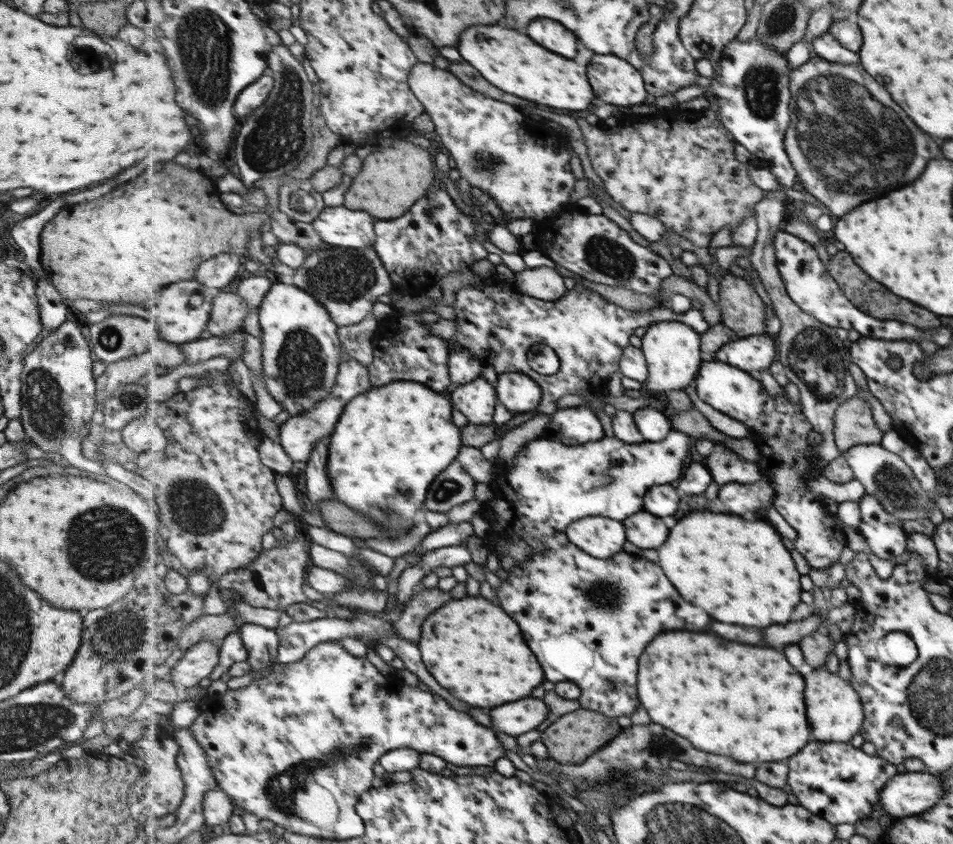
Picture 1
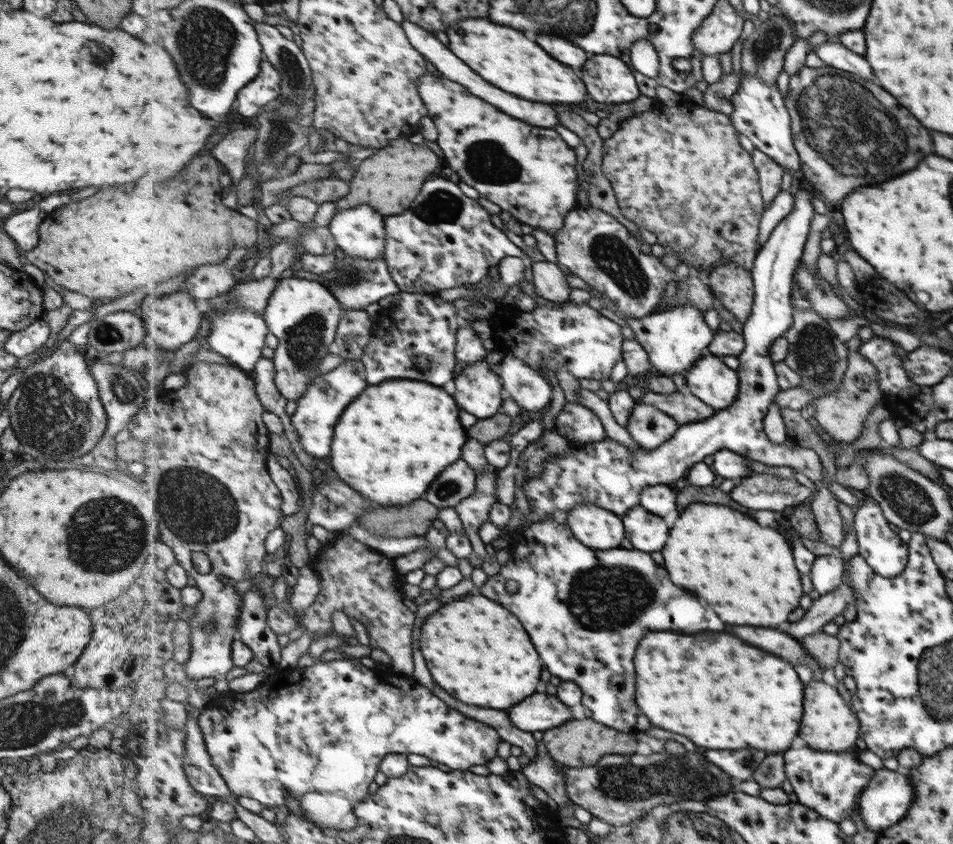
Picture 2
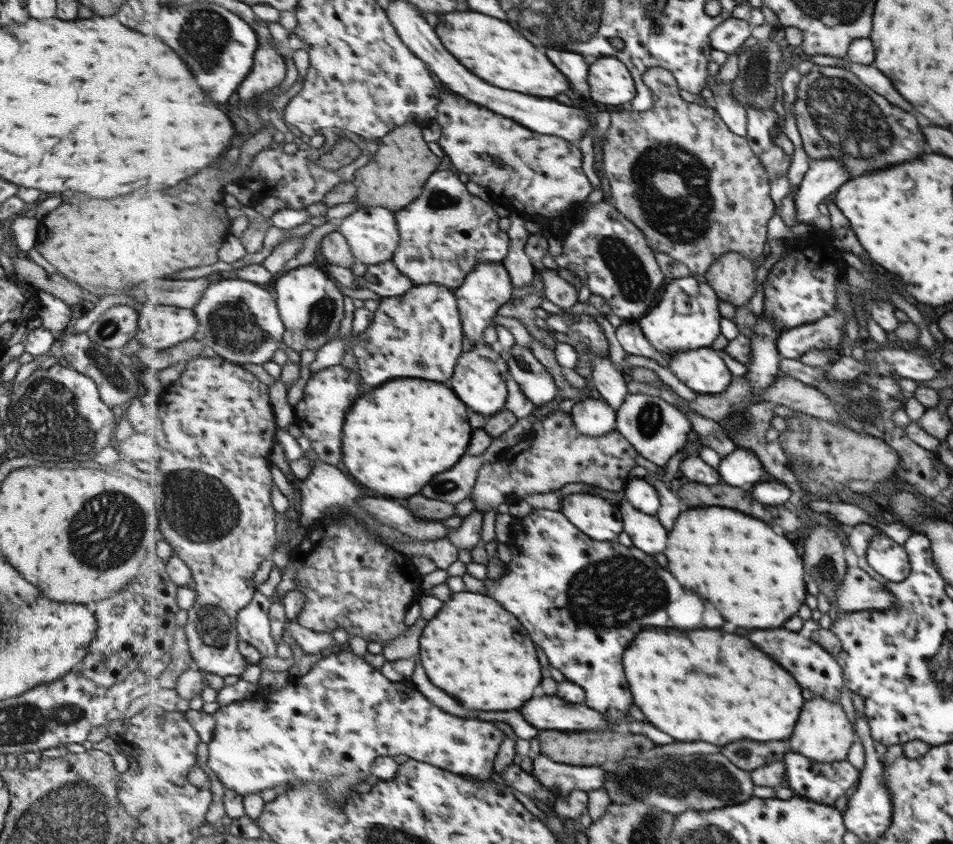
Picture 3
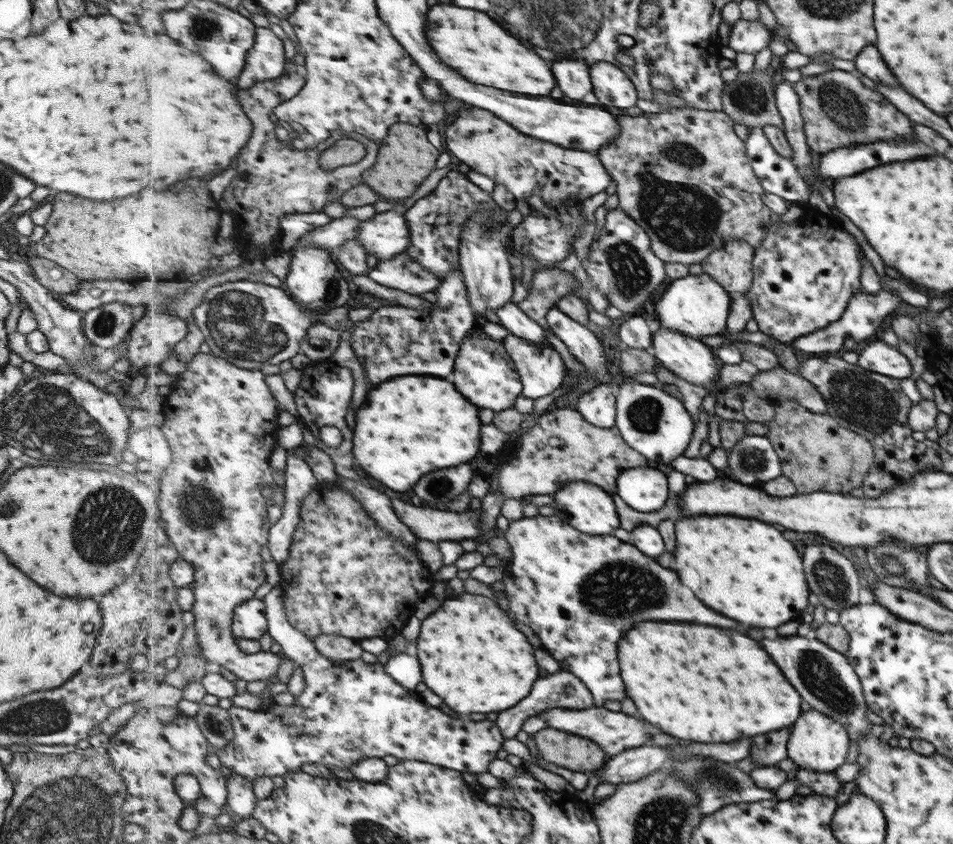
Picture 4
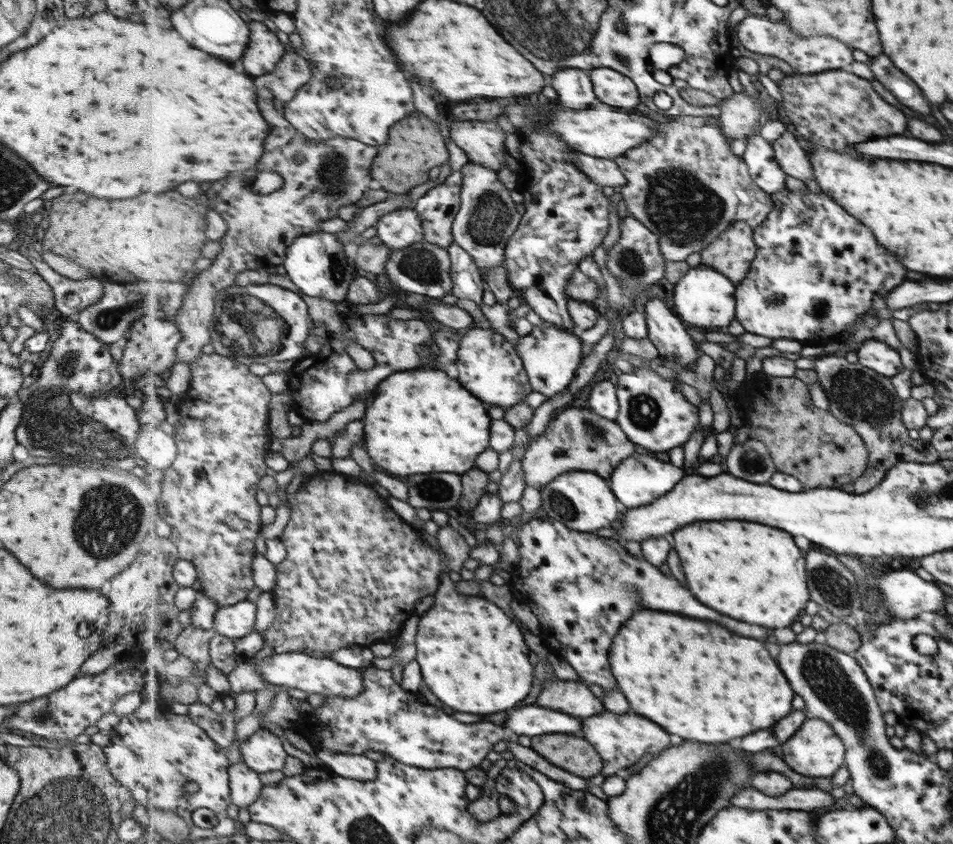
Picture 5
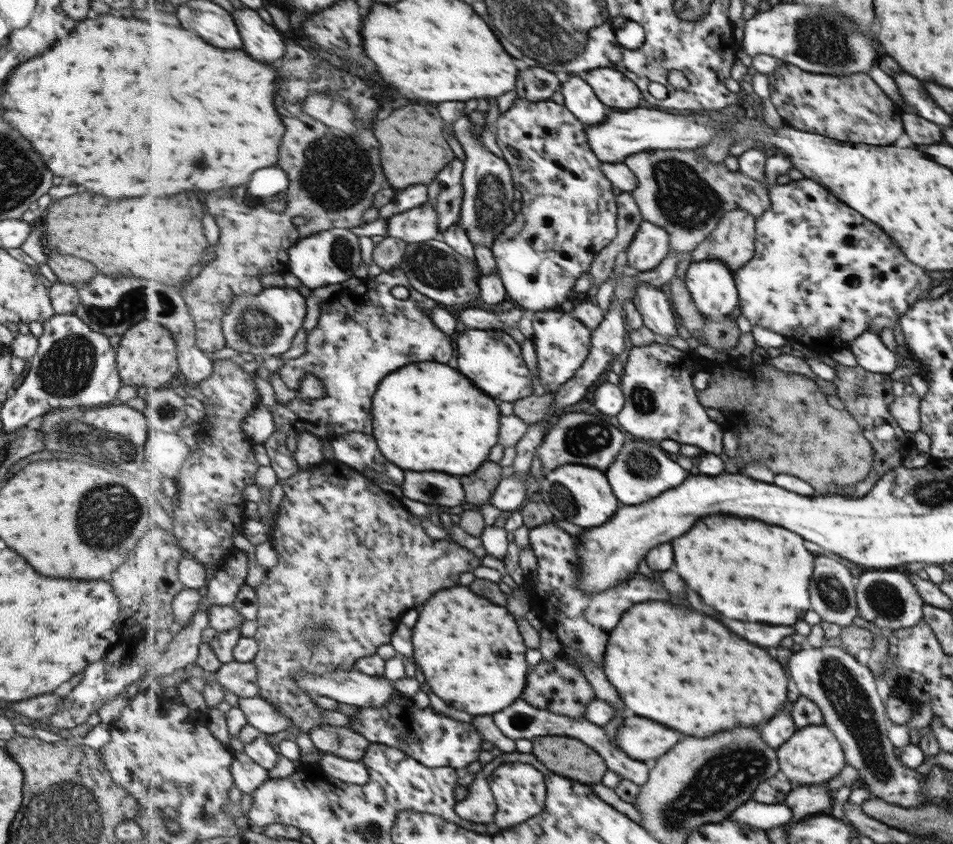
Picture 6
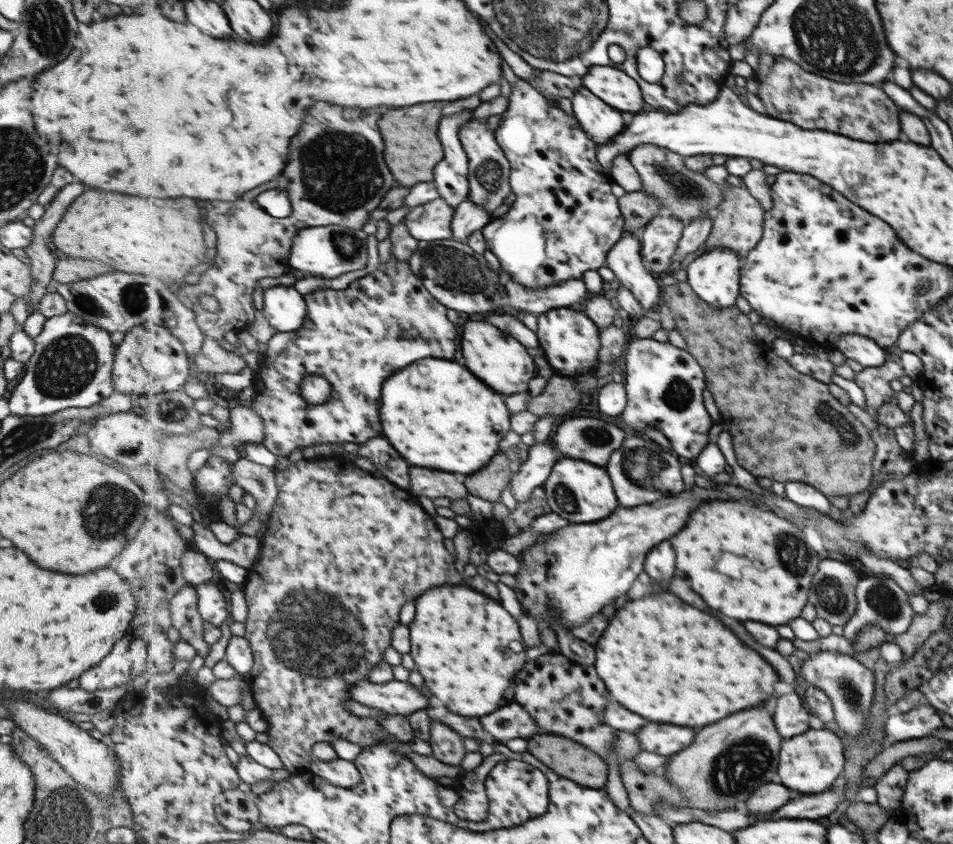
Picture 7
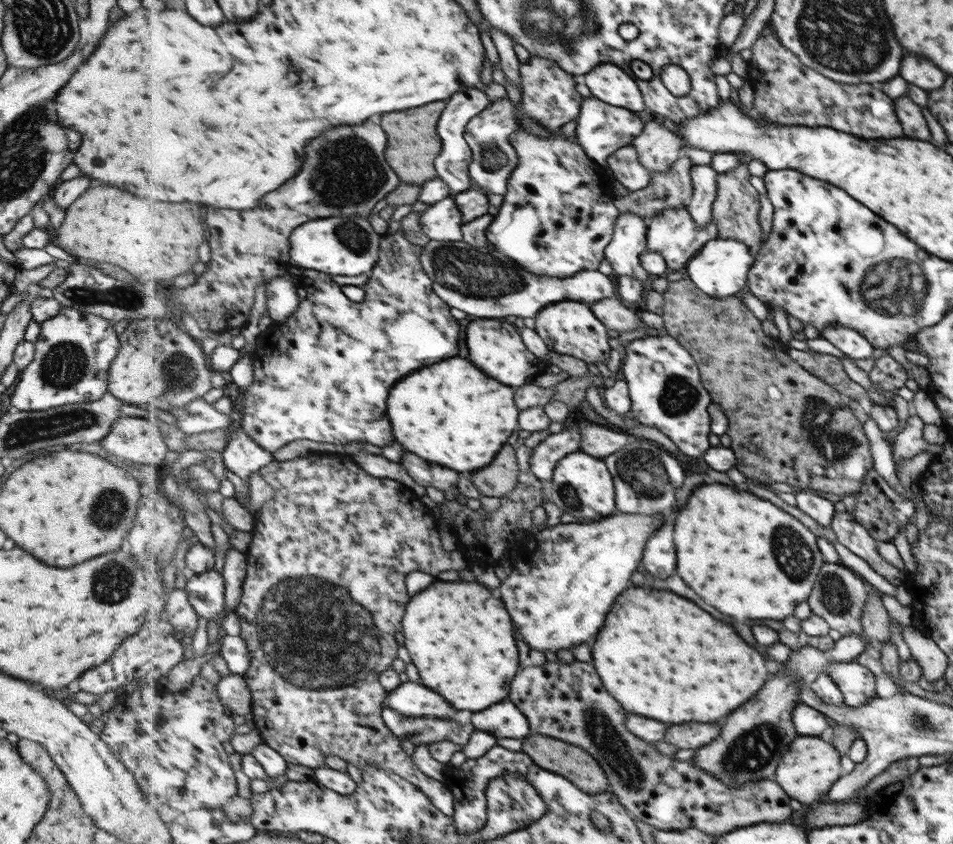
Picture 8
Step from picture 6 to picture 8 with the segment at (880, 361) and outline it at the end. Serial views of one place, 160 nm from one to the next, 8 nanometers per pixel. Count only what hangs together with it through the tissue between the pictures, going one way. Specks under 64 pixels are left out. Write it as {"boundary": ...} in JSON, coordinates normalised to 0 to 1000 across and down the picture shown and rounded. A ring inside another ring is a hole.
{"boundary":[[[874,385],[863,390],[859,398],[874,408],[878,415],[891,422],[895,428],[903,427],[903,424],[916,424],[914,421],[916,409],[897,391],[893,391],[894,389]]]}

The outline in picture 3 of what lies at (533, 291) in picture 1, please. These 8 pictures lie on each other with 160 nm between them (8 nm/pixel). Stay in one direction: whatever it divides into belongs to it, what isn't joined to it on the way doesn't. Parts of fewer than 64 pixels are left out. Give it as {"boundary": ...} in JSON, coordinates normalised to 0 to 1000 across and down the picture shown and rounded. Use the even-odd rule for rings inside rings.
{"boundary":[[[582,319],[568,321],[572,339],[573,353],[589,366],[601,365],[608,360],[608,333],[596,328],[589,329]]]}

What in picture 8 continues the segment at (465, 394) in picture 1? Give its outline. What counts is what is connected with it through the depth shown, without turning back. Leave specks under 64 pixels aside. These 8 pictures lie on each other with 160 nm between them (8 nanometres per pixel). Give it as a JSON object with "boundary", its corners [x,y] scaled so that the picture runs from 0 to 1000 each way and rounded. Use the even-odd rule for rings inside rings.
{"boundary":[[[526,378],[498,379],[490,389],[490,408],[494,417],[494,427],[507,436],[513,445],[528,450],[528,455],[538,460],[548,459],[558,453],[565,444],[575,441],[575,430],[567,425],[553,412],[545,391]]]}

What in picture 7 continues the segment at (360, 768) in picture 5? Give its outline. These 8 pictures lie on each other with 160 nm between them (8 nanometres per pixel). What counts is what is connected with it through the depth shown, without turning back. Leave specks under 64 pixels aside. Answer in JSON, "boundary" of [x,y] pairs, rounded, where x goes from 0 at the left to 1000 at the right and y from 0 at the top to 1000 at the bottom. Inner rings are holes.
{"boundary":[[[359,898],[347,902],[328,900],[324,911],[346,929],[360,934],[370,934],[380,925],[380,917],[376,908],[371,903]]]}

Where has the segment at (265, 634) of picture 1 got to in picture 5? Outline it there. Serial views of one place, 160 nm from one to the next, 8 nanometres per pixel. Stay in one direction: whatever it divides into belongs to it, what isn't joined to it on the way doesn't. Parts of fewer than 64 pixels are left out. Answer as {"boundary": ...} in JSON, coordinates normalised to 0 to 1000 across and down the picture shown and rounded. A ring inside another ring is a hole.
{"boundary":[[[257,711],[232,720],[226,731],[227,746],[234,754],[248,757],[255,756],[268,749],[268,737],[270,737],[270,718],[261,711]]]}

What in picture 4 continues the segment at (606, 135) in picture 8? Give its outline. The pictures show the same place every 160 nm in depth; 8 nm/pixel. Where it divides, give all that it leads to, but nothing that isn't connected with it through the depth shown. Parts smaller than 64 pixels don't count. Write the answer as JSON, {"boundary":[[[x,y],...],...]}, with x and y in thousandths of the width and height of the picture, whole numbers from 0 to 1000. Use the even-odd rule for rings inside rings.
{"boundary":[[[608,71],[582,73],[580,85],[582,85],[582,92],[587,95],[587,102],[595,116],[612,118],[618,109],[622,109],[620,85],[614,73],[608,73]]]}

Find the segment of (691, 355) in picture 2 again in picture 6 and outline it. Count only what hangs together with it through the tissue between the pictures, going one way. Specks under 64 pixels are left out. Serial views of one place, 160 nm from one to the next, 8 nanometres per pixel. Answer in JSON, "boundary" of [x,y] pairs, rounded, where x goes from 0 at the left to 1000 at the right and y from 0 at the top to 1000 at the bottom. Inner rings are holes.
{"boundary":[[[754,307],[724,312],[719,329],[721,341],[741,376],[754,378],[776,363],[770,321]]]}

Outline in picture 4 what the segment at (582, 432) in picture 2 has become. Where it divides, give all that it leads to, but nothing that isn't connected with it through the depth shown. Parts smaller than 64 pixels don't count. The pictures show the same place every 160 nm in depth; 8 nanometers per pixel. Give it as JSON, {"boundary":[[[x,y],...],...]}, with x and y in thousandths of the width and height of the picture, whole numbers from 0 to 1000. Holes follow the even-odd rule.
{"boundary":[[[629,455],[608,472],[604,483],[620,502],[641,507],[646,502],[646,463]]]}

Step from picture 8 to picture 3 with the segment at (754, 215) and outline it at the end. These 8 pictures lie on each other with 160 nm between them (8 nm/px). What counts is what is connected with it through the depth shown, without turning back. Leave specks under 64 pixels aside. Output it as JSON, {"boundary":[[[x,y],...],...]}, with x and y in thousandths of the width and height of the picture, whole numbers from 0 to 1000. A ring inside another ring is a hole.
{"boundary":[[[779,299],[756,303],[739,325],[760,359],[785,363],[792,348],[792,314]]]}

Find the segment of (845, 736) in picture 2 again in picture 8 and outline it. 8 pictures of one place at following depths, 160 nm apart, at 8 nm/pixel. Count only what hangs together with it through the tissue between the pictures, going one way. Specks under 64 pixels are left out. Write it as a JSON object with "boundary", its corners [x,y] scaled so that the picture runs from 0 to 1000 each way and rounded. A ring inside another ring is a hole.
{"boundary":[[[839,871],[816,905],[813,924],[834,948],[851,954],[869,941],[870,931],[880,922],[880,896],[876,886],[861,874]]]}

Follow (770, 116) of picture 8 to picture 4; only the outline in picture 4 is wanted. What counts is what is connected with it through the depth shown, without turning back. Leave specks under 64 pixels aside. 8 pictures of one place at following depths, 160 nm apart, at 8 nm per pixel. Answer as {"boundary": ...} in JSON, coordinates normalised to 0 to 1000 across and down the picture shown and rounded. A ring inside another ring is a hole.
{"boundary":[[[870,83],[864,88],[845,90],[834,98],[834,108],[839,114],[841,130],[843,133],[847,168],[855,185],[875,179],[882,174],[898,171],[912,171],[922,166],[958,166],[960,156],[956,152],[956,142],[950,140],[943,130],[939,130],[933,120],[918,104],[910,104],[910,95],[906,90],[898,90],[898,84],[885,85],[885,83]]]}

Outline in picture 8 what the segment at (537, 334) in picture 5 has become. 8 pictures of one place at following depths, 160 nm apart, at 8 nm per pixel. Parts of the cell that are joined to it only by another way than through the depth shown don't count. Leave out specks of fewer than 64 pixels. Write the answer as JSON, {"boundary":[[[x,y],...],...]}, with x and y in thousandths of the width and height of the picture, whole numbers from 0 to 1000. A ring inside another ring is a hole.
{"boundary":[[[590,355],[575,360],[561,376],[562,393],[576,412],[588,419],[595,419],[612,427],[614,430],[633,429],[641,431],[643,404],[637,396],[636,384],[623,371],[621,361],[602,355]]]}

